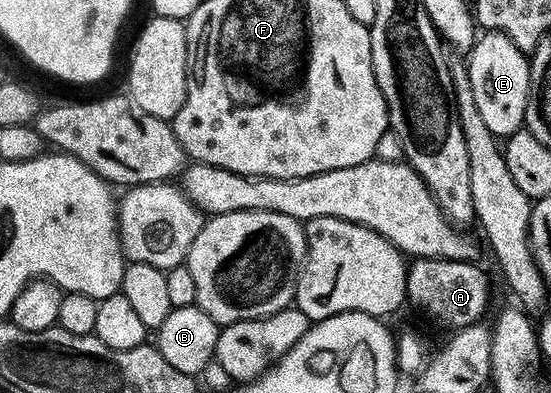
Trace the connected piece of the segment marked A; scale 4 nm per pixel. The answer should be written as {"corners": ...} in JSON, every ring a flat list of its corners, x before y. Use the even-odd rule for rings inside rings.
{"corners":[[418,258,408,266,408,297,426,317,440,326,449,326,449,331,464,330,475,326,488,310,488,278,476,267,475,261,459,262,449,258]]}

